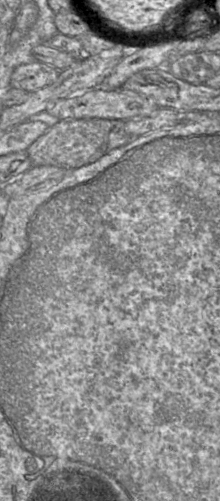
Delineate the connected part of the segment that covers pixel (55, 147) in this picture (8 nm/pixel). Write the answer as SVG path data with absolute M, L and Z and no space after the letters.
M46 113L39 115L39 119L44 119L50 127L27 149L32 166L50 165L70 171L97 161L132 139L125 130L123 120L101 118L55 120Z

